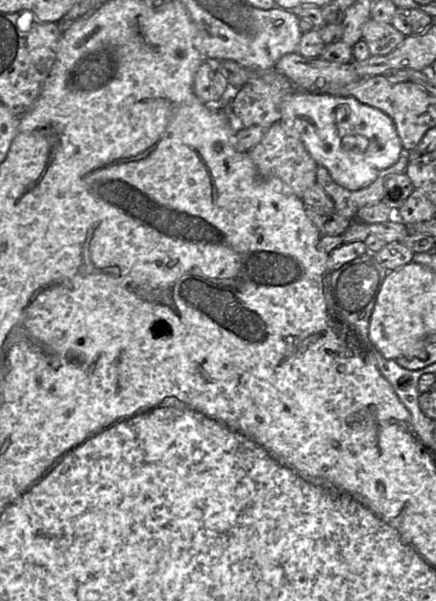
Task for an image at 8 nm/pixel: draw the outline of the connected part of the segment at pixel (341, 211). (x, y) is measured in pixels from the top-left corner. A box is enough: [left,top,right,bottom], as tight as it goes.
[306,152,409,237]

